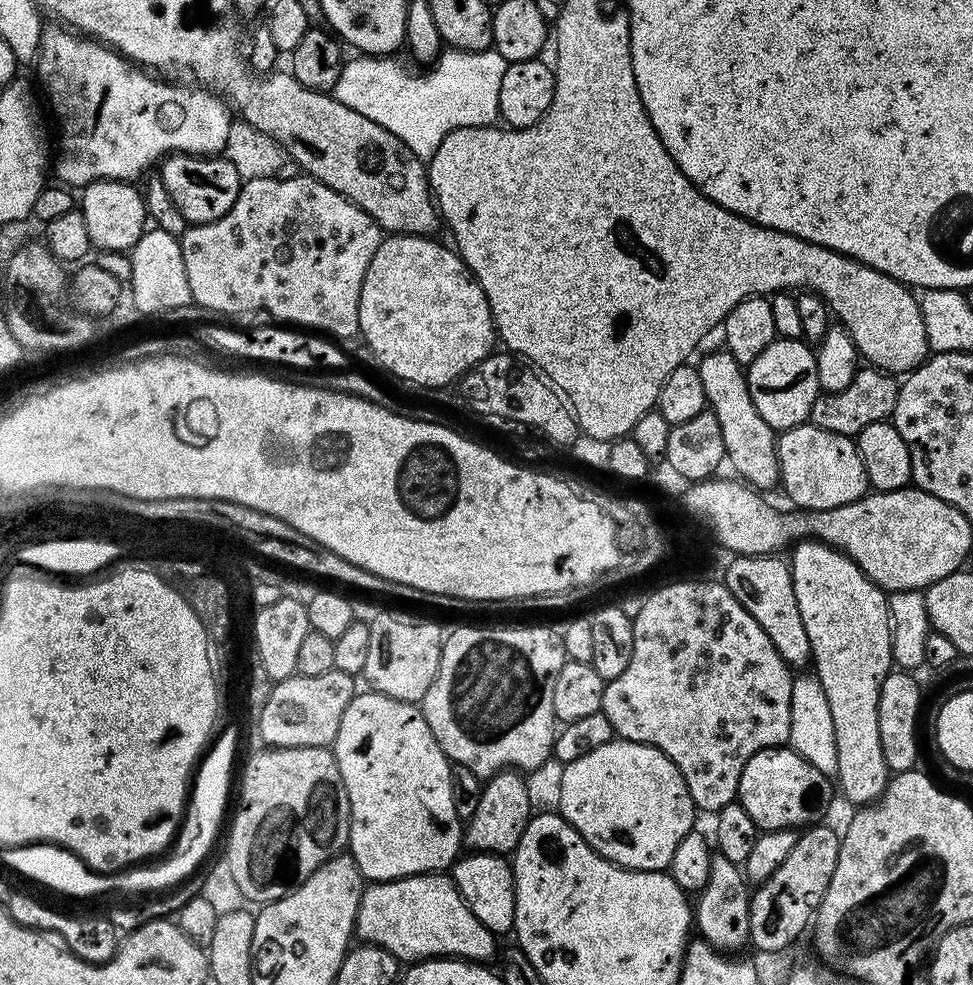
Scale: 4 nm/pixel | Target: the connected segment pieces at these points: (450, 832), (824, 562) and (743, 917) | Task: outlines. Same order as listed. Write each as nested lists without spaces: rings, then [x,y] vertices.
[[[361,691],[352,699],[350,706],[346,706],[346,714],[342,714],[342,726],[338,726],[334,755],[338,762],[338,770],[342,774],[342,782],[346,786],[346,798],[350,802],[348,848],[365,881],[401,880],[407,876],[420,876],[424,872],[444,872],[451,869],[462,852],[462,822],[458,814],[454,814],[454,794],[450,794],[452,764],[438,746],[438,742],[434,742],[434,734],[430,734],[430,726],[426,726],[424,713],[416,704],[383,696],[381,692]]]
[[[809,538],[797,543],[791,549],[790,555],[792,555],[790,567],[792,581],[794,582],[794,598],[798,598],[798,614],[802,614],[802,626],[806,626],[806,638],[810,638],[810,650],[812,651],[810,664],[813,669],[816,667],[814,675],[826,694],[826,702],[830,702],[830,718],[834,721],[834,746],[838,746],[838,770],[834,780],[835,783],[840,783],[841,794],[852,803],[852,806],[870,804],[879,800],[890,779],[888,763],[882,750],[882,738],[878,730],[878,706],[882,694],[882,682],[886,682],[888,673],[893,671],[894,668],[892,659],[892,617],[888,614],[888,596],[877,584],[870,582],[870,578],[866,578],[866,574],[862,574],[862,570],[847,554],[839,552],[837,548],[831,548],[829,544],[822,544],[818,540]]]
[[[719,854],[713,855],[710,878],[694,900],[694,926],[699,937],[717,951],[734,950],[749,943],[750,885],[741,865]]]

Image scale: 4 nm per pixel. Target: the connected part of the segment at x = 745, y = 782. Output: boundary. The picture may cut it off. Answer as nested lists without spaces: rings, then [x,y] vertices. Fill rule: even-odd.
[[[790,746],[767,748],[746,762],[746,770],[742,770],[742,778],[738,782],[736,800],[745,808],[760,832],[773,832],[779,828],[800,830],[817,819],[816,811],[828,796],[828,784],[829,777],[810,766],[810,762],[806,762],[806,758],[802,758]]]

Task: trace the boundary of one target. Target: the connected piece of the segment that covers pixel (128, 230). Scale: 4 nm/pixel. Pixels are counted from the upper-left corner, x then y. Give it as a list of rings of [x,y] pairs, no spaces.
[[[96,180],[84,185],[78,196],[78,207],[86,218],[93,249],[127,253],[142,238],[149,215],[144,208],[141,189],[136,187],[126,180]]]

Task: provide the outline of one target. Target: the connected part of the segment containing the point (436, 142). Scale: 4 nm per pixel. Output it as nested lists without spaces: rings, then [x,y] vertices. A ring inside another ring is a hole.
[[[459,50],[441,51],[440,57],[434,61],[430,70],[420,70],[415,76],[407,72],[396,58],[381,58],[360,54],[357,60],[349,59],[340,72],[334,89],[334,95],[342,106],[350,106],[350,110],[358,110],[362,118],[370,118],[370,122],[378,122],[382,130],[390,130],[394,138],[398,138],[406,147],[422,161],[429,161],[438,150],[442,138],[459,128],[483,128],[491,125],[500,115],[498,106],[498,90],[502,86],[502,74],[506,74],[509,61],[502,58],[495,50],[487,52],[461,52]]]

